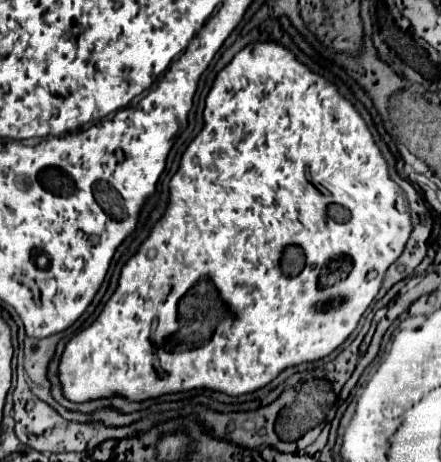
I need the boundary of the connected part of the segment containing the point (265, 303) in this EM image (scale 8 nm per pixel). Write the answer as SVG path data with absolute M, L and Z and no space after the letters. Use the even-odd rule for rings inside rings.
M255 41L255 43L249 43L245 49L241 49L233 57L233 61L227 67L223 67L219 75L215 77L213 87L205 99L203 119L205 119L203 129L189 143L189 147L185 149L181 157L177 173L171 177L169 205L163 217L153 225L149 237L139 245L137 253L123 265L117 289L111 295L111 299L105 303L99 317L87 329L71 337L69 343L65 345L65 351L59 361L57 377L61 383L63 397L67 397L73 403L87 403L87 401L109 399L109 397L145 401L145 399L155 399L161 395L181 393L181 391L191 391L191 389L211 389L211 391L219 391L231 397L253 393L265 387L267 383L271 383L287 367L301 365L301 363L313 363L333 353L355 331L363 313L367 311L371 301L377 297L385 271L389 269L391 263L399 259L399 255L403 253L407 245L407 239L413 231L411 213L397 211L395 203L399 197L399 185L389 177L387 161L381 149L377 147L377 143L373 141L373 135L367 123L363 121L361 113L353 107L351 101L341 97L339 89L333 83L313 73L283 45L275 41ZM331 203L339 203L347 207L351 211L351 219L347 223L336 224L327 215L327 207ZM289 241L299 243L299 247L303 247L303 253L305 253L305 267L295 279L285 277L283 271L279 271L279 255L283 255L283 247L287 247ZM213 285L219 293L217 299L213 299L213 291L211 291ZM189 315L199 315L201 323L203 319L219 319L211 339L205 345L203 345L203 329L189 329Z

